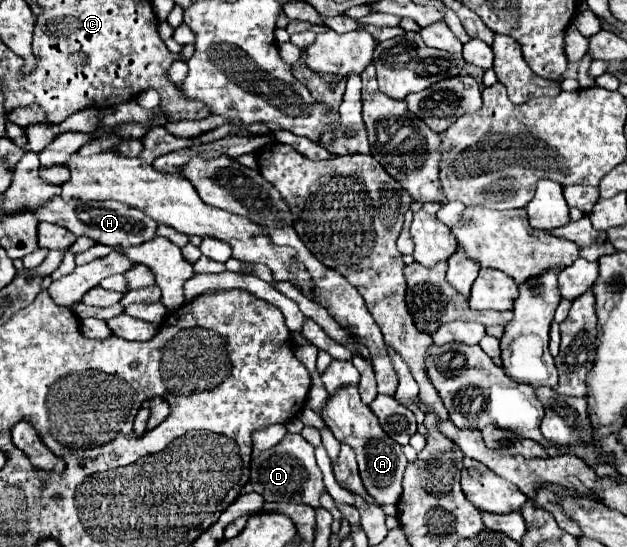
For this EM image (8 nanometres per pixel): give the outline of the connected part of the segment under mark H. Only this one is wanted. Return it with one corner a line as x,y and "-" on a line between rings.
61,198
51,200
43,208
35,210
33,216
37,220
53,222
59,224
67,230
71,230
75,236
87,236
95,240
97,244
105,246
119,246
119,248
129,248
129,246
139,246
143,242
153,240
157,234
157,222
149,218
145,212
139,212
137,208
131,208
127,204
115,202
115,200
105,200
105,202
83,202
83,200
69,200
67,204

